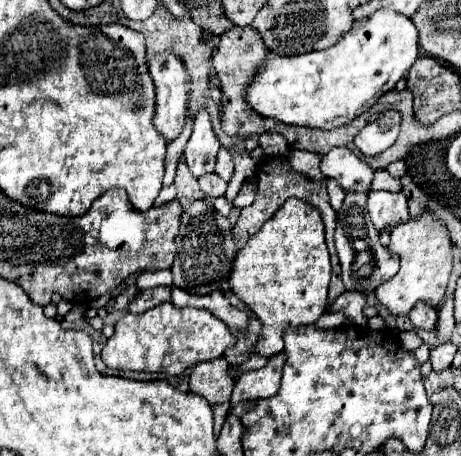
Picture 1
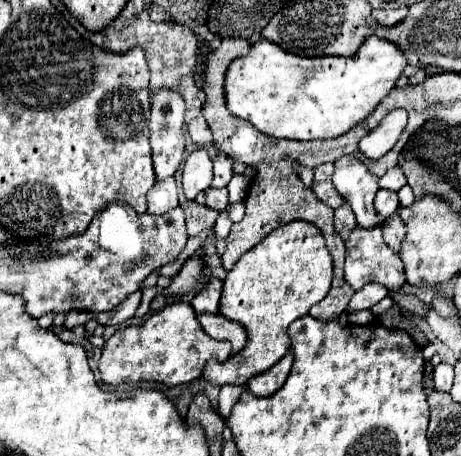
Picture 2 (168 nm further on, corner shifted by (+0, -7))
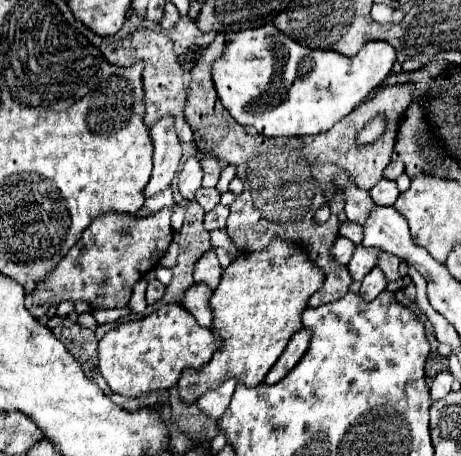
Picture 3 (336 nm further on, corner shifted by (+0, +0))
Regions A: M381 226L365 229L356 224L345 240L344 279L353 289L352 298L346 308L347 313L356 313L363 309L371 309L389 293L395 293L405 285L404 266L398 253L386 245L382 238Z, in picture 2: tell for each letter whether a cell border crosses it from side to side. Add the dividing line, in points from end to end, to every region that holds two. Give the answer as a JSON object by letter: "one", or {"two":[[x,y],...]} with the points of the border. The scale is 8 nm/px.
{"A":{"two":[[354,291],[364,284],[377,282],[389,292]]}}

